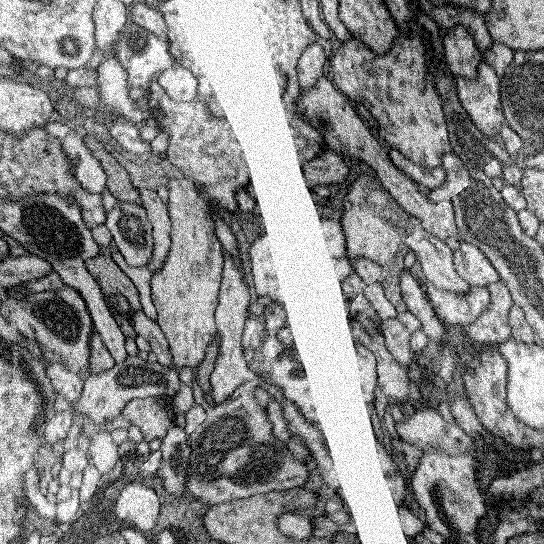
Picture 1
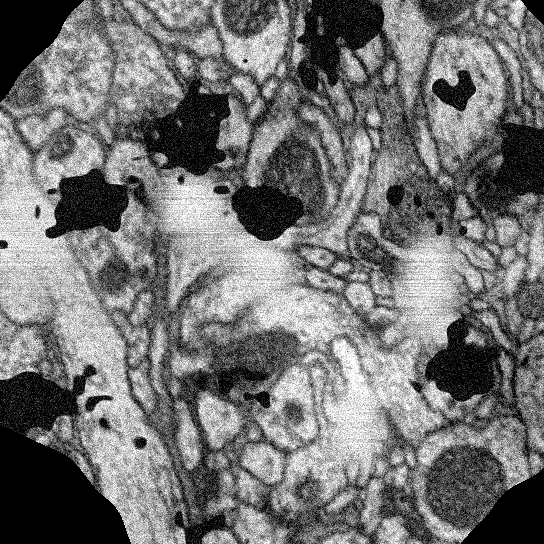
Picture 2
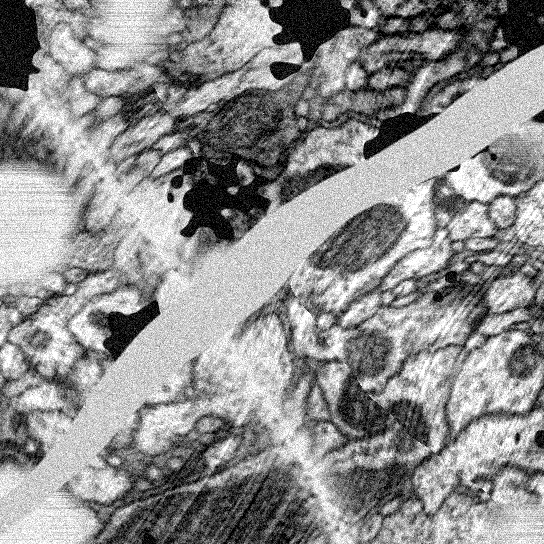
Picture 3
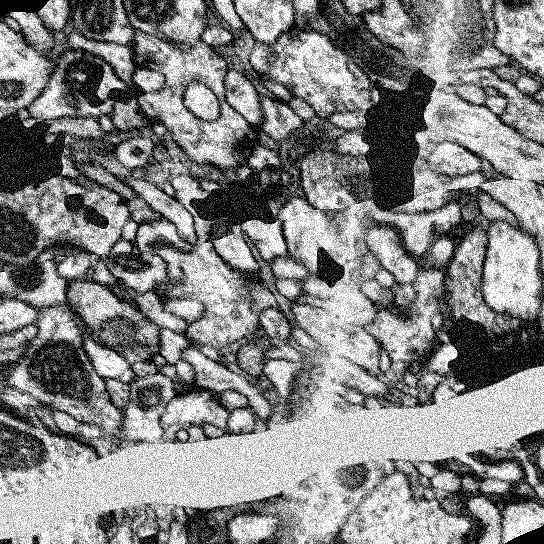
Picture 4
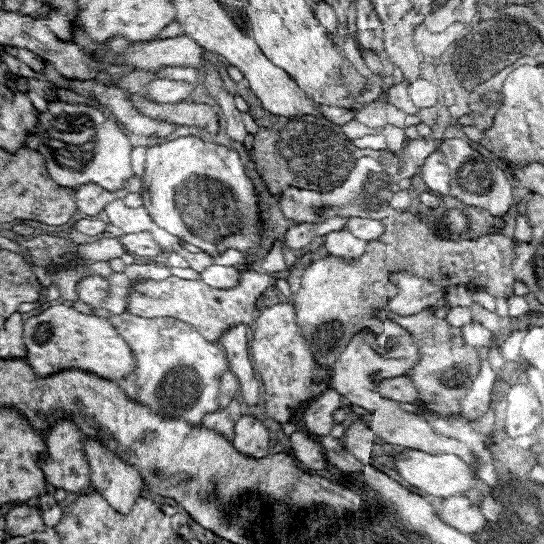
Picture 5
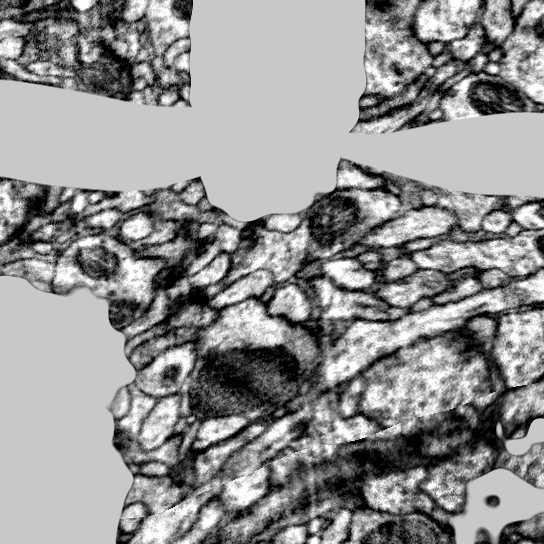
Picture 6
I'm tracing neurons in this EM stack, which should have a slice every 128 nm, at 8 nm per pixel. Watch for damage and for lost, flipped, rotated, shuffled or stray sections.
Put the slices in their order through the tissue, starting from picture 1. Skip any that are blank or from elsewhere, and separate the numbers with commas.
1, 4, 6, 2, 5, 3

